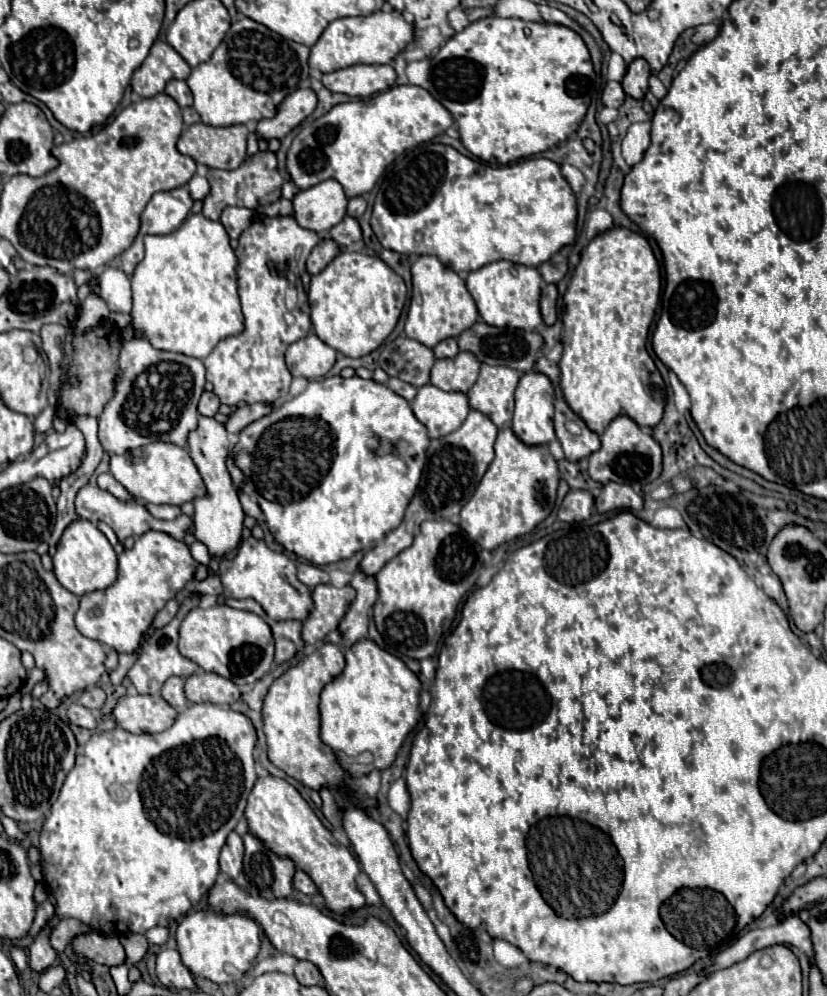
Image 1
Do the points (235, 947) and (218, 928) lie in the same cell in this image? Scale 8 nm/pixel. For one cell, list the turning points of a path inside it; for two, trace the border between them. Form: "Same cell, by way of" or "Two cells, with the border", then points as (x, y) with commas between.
Same cell, by way of (227, 935)

